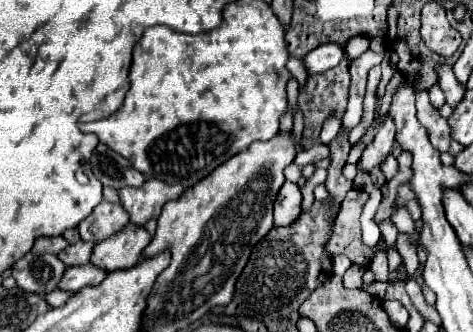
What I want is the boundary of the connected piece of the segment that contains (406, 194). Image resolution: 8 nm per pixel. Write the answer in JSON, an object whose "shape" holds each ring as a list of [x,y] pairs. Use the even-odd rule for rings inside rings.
{"shape":[[[401,184],[399,188],[397,188],[397,198],[395,198],[395,206],[403,206],[403,204],[407,204],[409,200],[413,200],[415,198],[415,194],[413,194],[413,190],[409,188],[409,184]]]}

